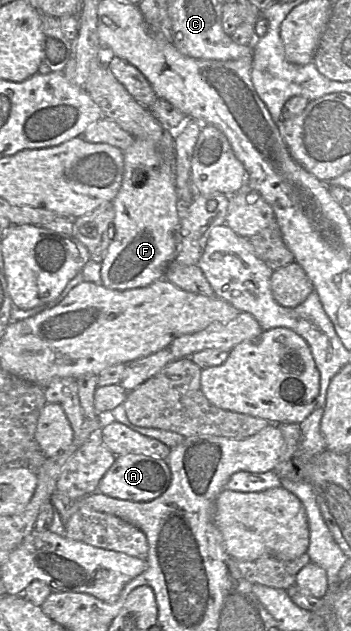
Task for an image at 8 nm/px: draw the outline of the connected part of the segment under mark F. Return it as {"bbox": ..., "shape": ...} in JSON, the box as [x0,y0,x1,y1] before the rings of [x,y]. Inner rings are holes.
{"bbox":[101,138,180,290],"shape":[[[134,138],[129,146],[121,187],[113,199],[115,211],[113,238],[101,262],[101,284],[109,289],[128,290],[145,287],[162,279],[168,265],[176,256],[176,231],[180,224],[178,193],[175,171],[167,164],[154,144],[148,140]]]}

